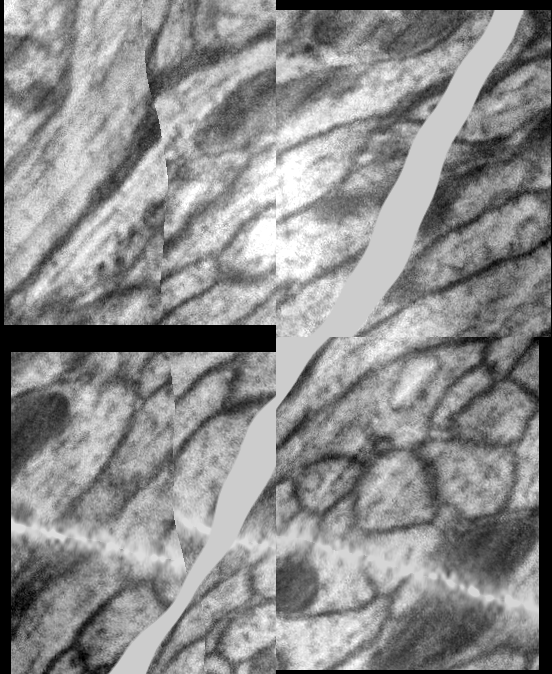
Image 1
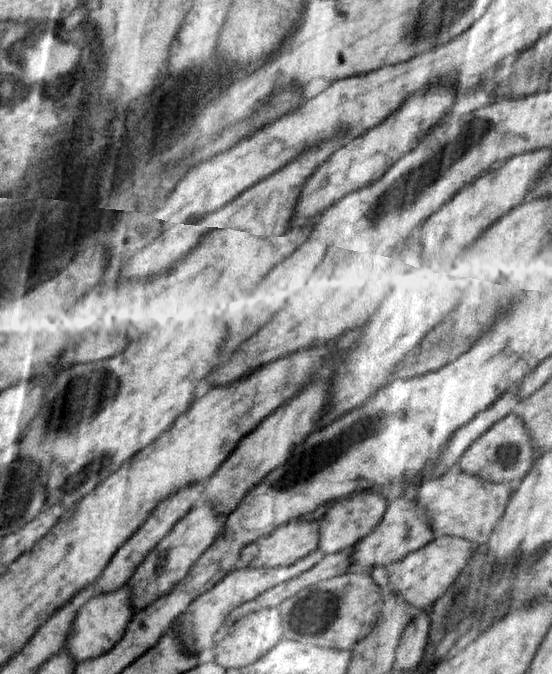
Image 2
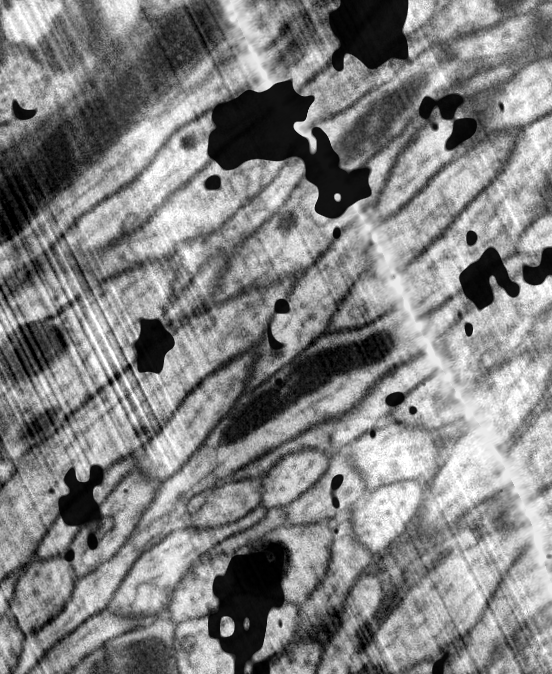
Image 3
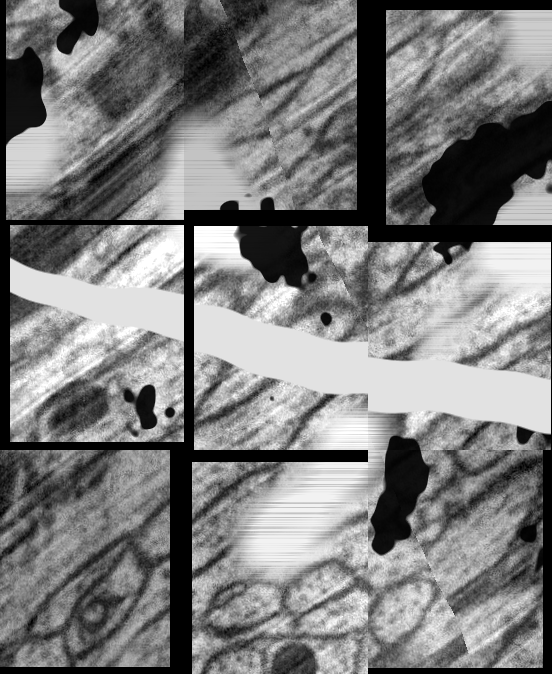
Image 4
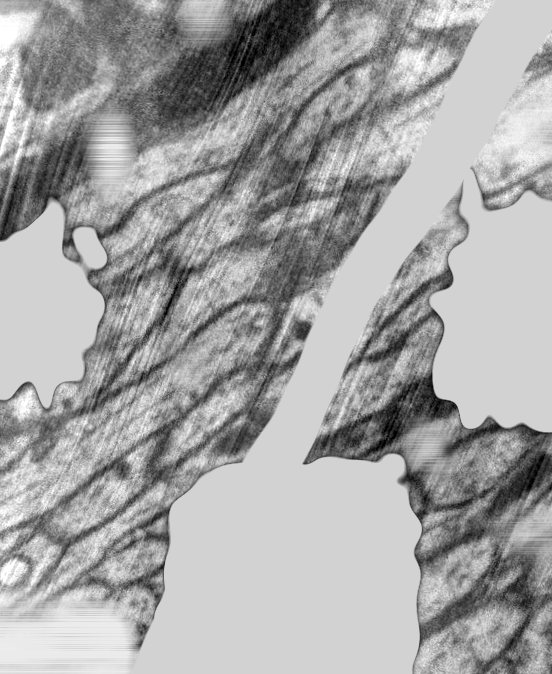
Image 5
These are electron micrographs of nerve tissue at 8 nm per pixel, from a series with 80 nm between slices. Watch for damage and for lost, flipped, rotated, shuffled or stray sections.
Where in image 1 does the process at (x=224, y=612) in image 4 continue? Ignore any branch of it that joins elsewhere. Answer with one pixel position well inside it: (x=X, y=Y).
(x=277, y=504)

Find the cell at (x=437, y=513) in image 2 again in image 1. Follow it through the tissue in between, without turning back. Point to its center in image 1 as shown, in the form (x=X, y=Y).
(x=473, y=478)

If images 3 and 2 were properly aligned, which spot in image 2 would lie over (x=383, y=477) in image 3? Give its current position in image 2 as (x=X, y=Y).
(x=433, y=532)

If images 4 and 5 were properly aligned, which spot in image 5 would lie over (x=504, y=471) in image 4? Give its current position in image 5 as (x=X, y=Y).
(x=485, y=508)

